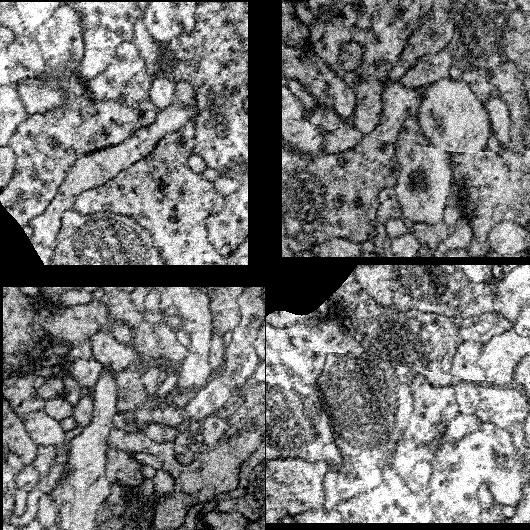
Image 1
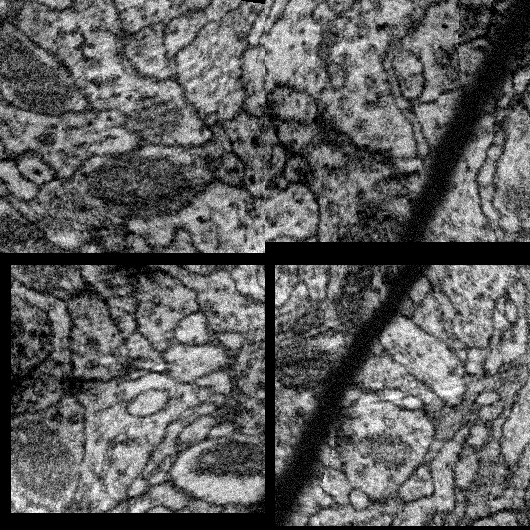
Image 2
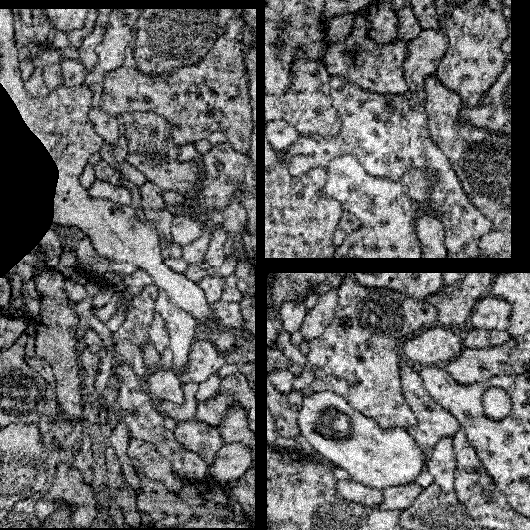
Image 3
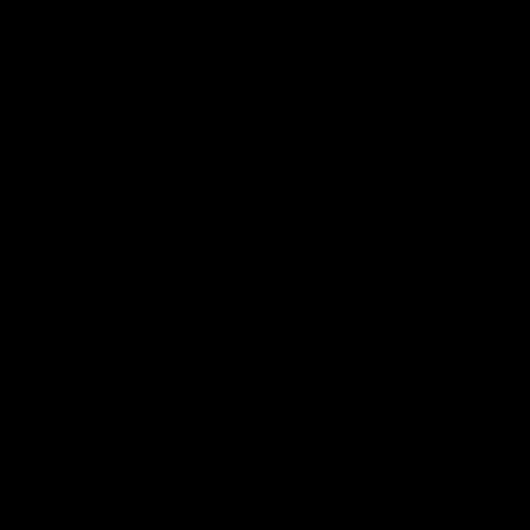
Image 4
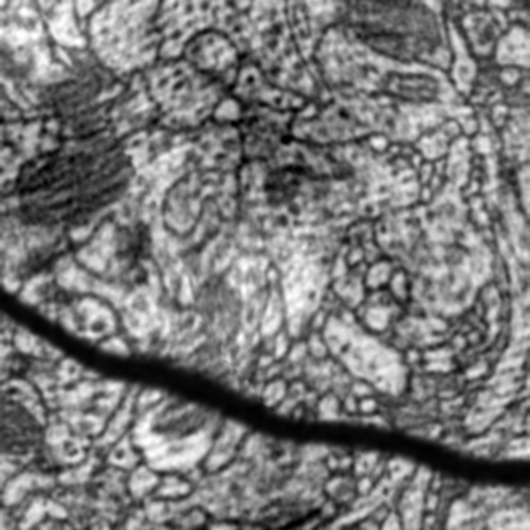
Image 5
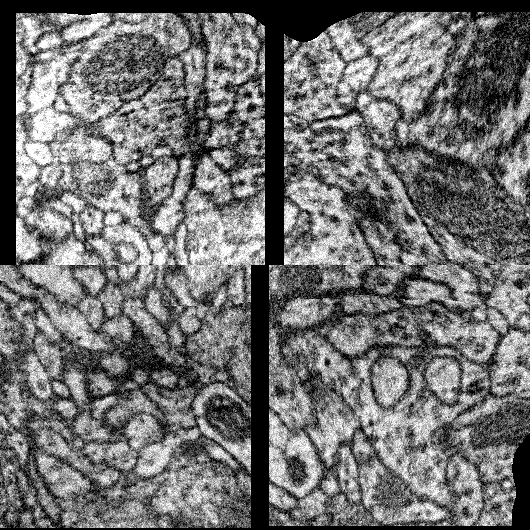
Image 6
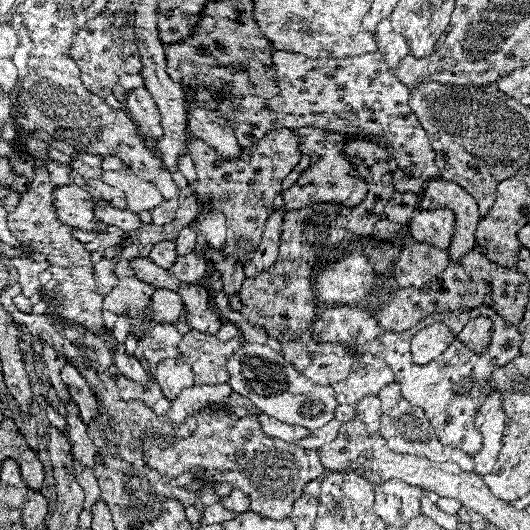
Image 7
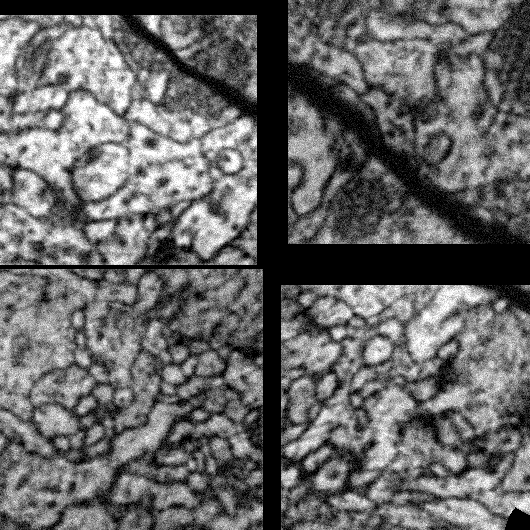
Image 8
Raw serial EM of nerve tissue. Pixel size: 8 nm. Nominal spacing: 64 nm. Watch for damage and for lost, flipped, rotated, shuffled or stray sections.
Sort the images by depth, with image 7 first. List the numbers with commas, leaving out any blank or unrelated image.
7, 6, 3, 1, 8, 5, 2

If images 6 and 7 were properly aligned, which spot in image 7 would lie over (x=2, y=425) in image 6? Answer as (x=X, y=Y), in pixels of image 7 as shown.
(x=39, y=340)

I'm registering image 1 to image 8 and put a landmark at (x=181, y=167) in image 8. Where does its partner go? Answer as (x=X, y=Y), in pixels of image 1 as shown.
(x=394, y=508)

